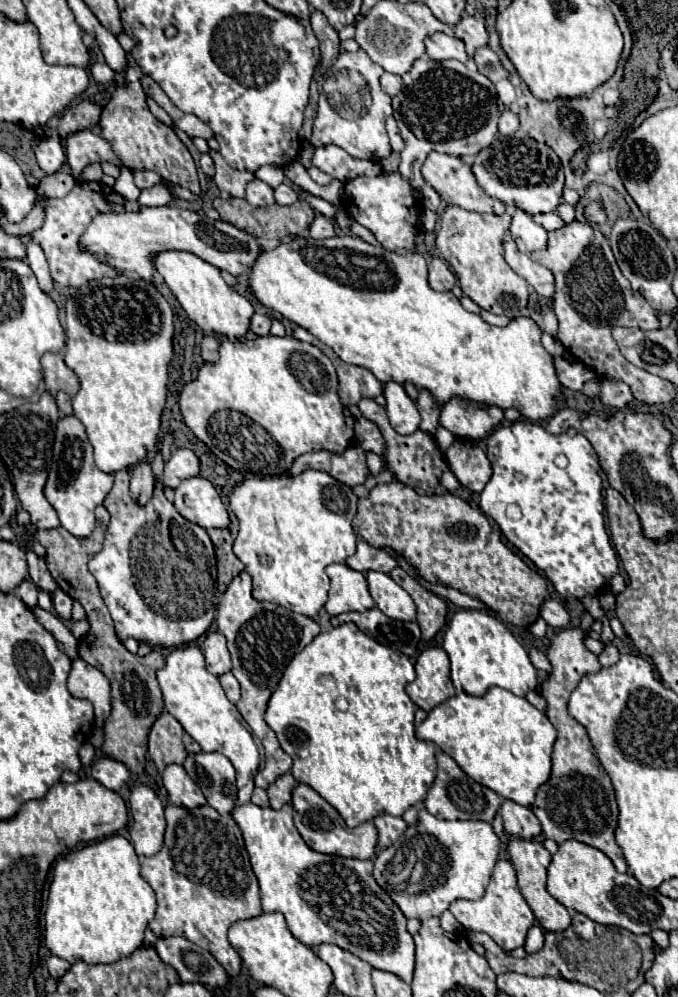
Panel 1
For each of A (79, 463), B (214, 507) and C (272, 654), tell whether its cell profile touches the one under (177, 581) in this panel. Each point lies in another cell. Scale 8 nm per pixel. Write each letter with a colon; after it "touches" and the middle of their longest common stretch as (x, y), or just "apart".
A: touches (112, 483)
B: touches (179, 512)
C: touches (215, 609)

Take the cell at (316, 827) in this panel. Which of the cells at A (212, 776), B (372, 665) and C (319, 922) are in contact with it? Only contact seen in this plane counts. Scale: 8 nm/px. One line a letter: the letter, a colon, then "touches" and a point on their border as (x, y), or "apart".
A: apart
B: touches (332, 806)
C: touches (314, 849)

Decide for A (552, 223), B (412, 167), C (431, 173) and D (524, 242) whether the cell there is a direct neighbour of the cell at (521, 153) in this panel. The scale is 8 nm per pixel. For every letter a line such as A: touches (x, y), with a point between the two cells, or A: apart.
A: touches (544, 212)
B: touches (484, 147)
C: touches (483, 189)
D: touches (522, 210)

